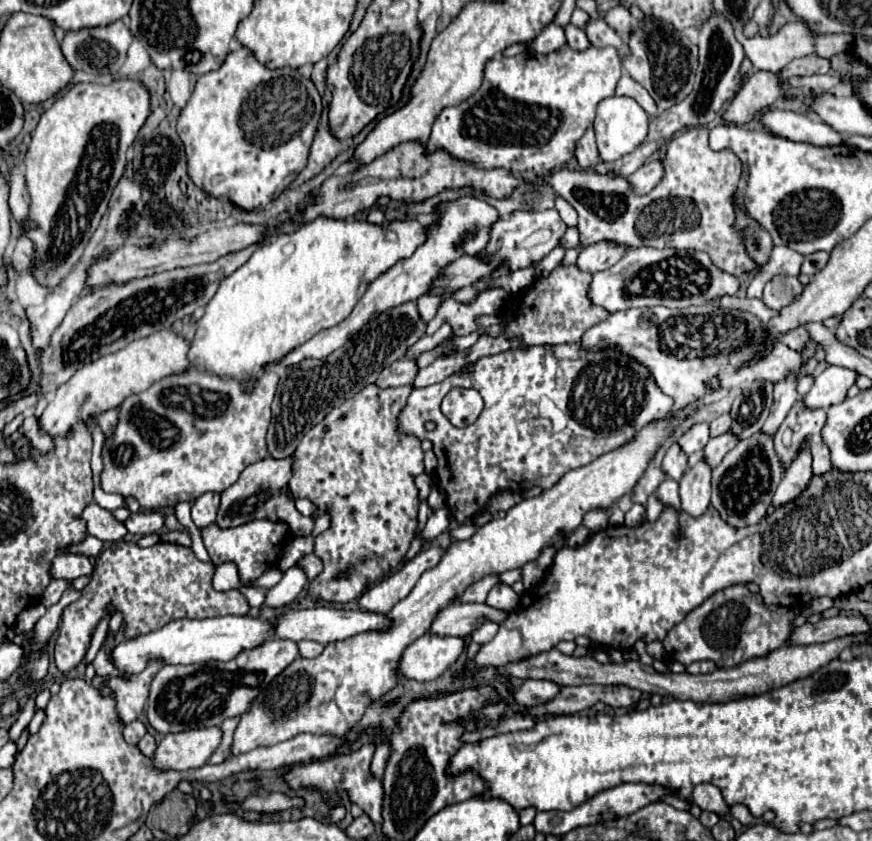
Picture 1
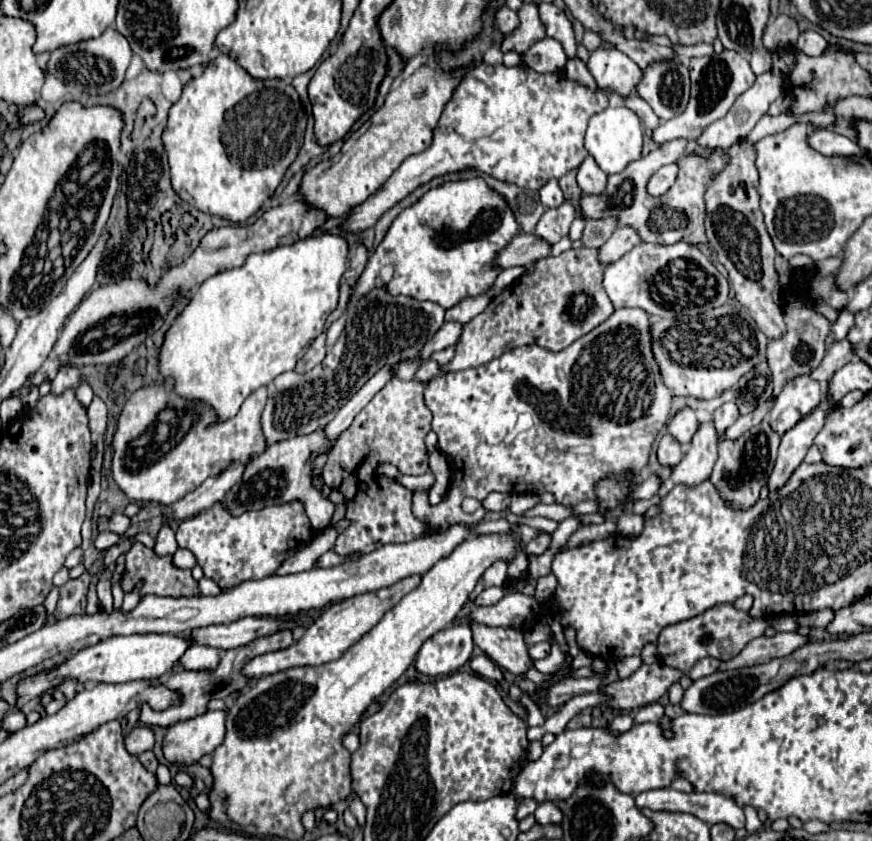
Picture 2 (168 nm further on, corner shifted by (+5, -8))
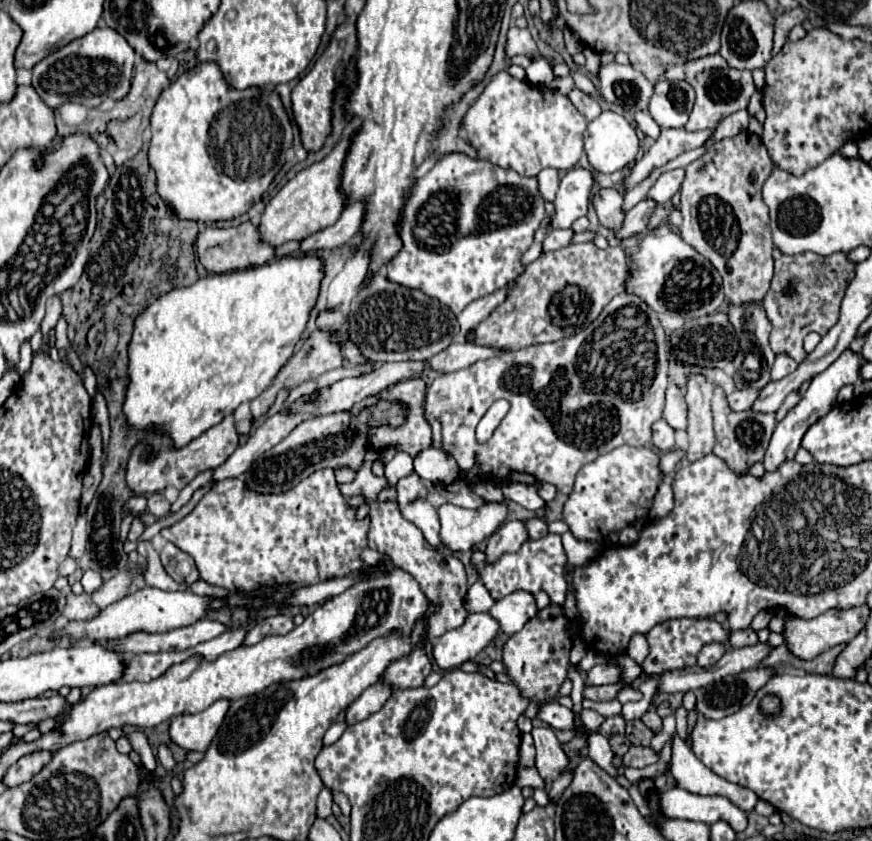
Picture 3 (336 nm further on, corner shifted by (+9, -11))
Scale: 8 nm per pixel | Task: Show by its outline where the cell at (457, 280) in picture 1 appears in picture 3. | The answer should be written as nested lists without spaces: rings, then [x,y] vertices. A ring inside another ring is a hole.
[[[551,230],[547,234],[547,238],[543,240],[543,252],[565,248],[569,244],[571,236],[573,236],[573,230]]]

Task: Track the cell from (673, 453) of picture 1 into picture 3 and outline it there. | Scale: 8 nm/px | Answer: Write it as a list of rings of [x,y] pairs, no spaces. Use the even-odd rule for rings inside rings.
[[[659,420],[659,422],[653,424],[653,444],[661,452],[673,450],[673,446],[675,446],[675,430],[665,420]]]

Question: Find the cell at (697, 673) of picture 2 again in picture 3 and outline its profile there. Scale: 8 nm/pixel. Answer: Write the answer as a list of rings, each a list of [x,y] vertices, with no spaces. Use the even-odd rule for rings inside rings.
[[[707,644],[699,656],[697,656],[697,664],[699,666],[711,666],[715,664],[721,656],[725,654],[725,644]]]

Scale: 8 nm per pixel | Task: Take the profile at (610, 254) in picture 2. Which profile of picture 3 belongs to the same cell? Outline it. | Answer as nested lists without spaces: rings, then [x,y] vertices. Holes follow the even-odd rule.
[[[641,200],[635,208],[631,208],[627,214],[625,214],[625,220],[623,220],[623,226],[615,232],[615,238],[617,240],[627,240],[631,236],[637,236],[641,234],[645,228],[647,228],[647,218],[653,210],[655,202],[653,200]]]

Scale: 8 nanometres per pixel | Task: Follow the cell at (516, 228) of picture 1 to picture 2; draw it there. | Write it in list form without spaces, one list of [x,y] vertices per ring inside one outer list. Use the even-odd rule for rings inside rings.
[[[563,201],[559,207],[551,207],[543,213],[543,217],[535,227],[535,235],[539,235],[549,243],[557,243],[561,237],[569,235],[569,227],[575,217],[577,211],[571,205],[571,201]]]

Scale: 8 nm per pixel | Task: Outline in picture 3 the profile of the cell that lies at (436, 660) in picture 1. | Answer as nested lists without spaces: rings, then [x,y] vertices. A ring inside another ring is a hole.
[[[469,614],[463,626],[445,632],[435,644],[435,664],[447,672],[473,660],[499,632],[499,624],[489,614]]]

